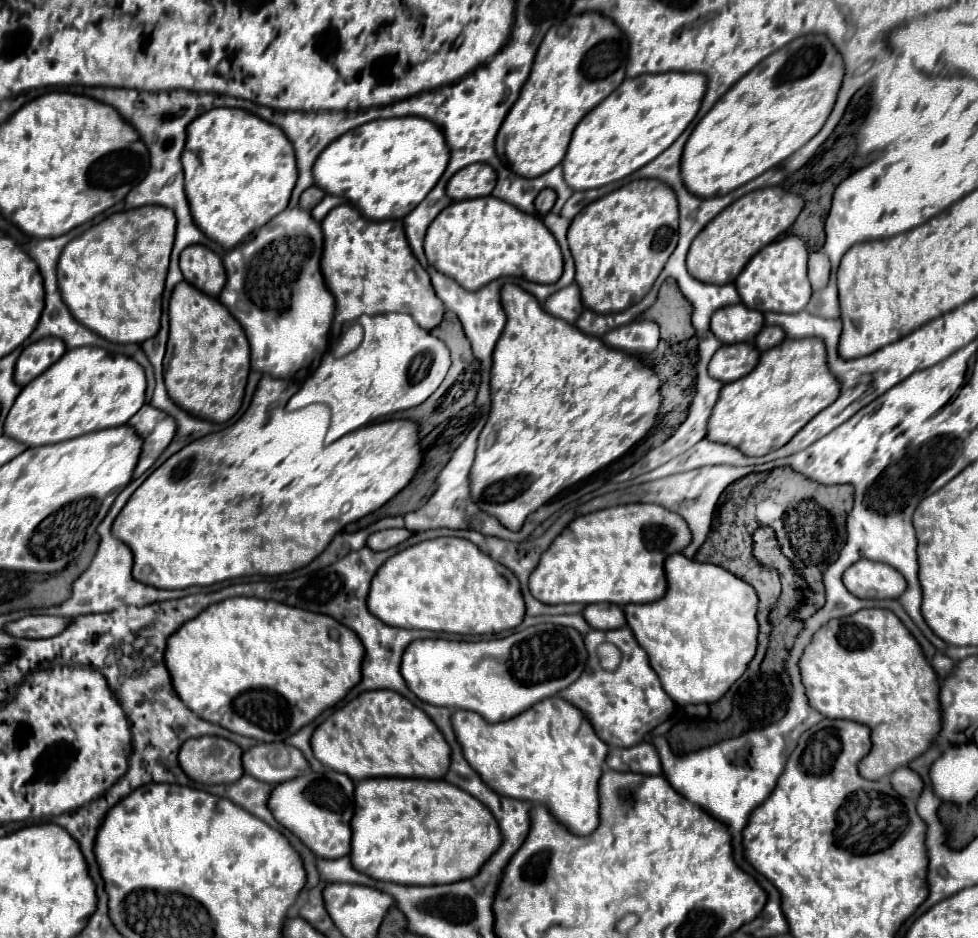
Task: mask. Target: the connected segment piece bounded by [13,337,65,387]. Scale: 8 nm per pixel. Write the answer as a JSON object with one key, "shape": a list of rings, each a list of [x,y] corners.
{"shape":[[[45,337],[27,345],[15,363],[15,375],[13,375],[15,383],[25,387],[47,367],[59,361],[63,353],[65,353],[65,343],[57,337]]]}

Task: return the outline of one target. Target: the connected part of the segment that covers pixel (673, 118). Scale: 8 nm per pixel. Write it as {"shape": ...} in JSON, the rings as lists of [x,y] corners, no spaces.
{"shape":[[[661,73],[627,77],[607,99],[575,127],[563,159],[565,183],[571,189],[595,189],[623,179],[661,155],[693,121],[707,89],[703,73]]]}

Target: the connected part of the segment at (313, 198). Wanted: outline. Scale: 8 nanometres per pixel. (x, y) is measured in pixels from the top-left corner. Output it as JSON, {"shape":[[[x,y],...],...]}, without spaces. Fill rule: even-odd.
{"shape":[[[313,185],[313,187],[309,187],[309,189],[305,189],[303,191],[303,195],[301,195],[301,201],[299,201],[299,207],[301,209],[307,209],[307,211],[311,211],[321,199],[325,197],[325,191],[321,189],[321,187],[317,187],[317,185]]]}

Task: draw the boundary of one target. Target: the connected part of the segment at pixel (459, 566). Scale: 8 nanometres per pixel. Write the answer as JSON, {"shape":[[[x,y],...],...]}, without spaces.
{"shape":[[[437,537],[411,545],[393,555],[371,581],[369,611],[381,621],[403,629],[429,629],[459,635],[493,635],[515,629],[525,617],[525,601],[513,571],[479,551],[475,543],[459,537]]]}

